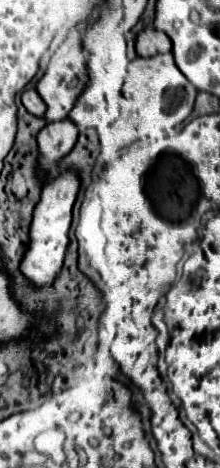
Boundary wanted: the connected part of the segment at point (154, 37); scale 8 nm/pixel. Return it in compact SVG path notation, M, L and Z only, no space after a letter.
M146 28L136 38L136 52L142 58L150 58L156 54L164 54L172 50L172 42L164 32L158 32L154 28Z

